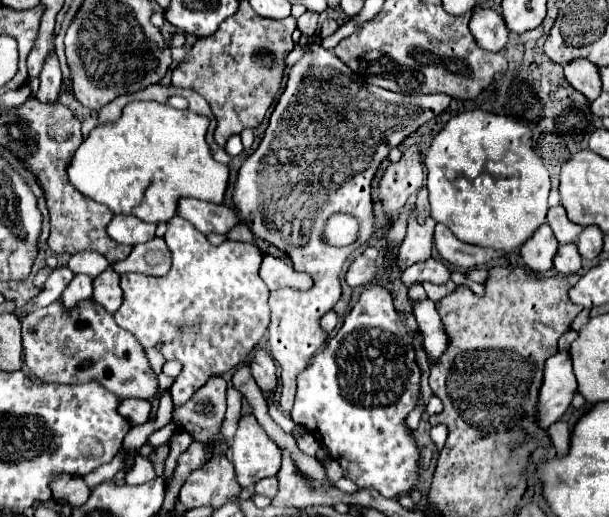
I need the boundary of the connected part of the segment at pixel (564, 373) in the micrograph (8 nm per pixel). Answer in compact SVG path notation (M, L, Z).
M558 351L546 361L546 367L544 367L544 383L542 383L540 401L538 401L542 427L550 427L566 413L566 409L574 399L576 389L578 389L578 383L572 371L570 353Z

